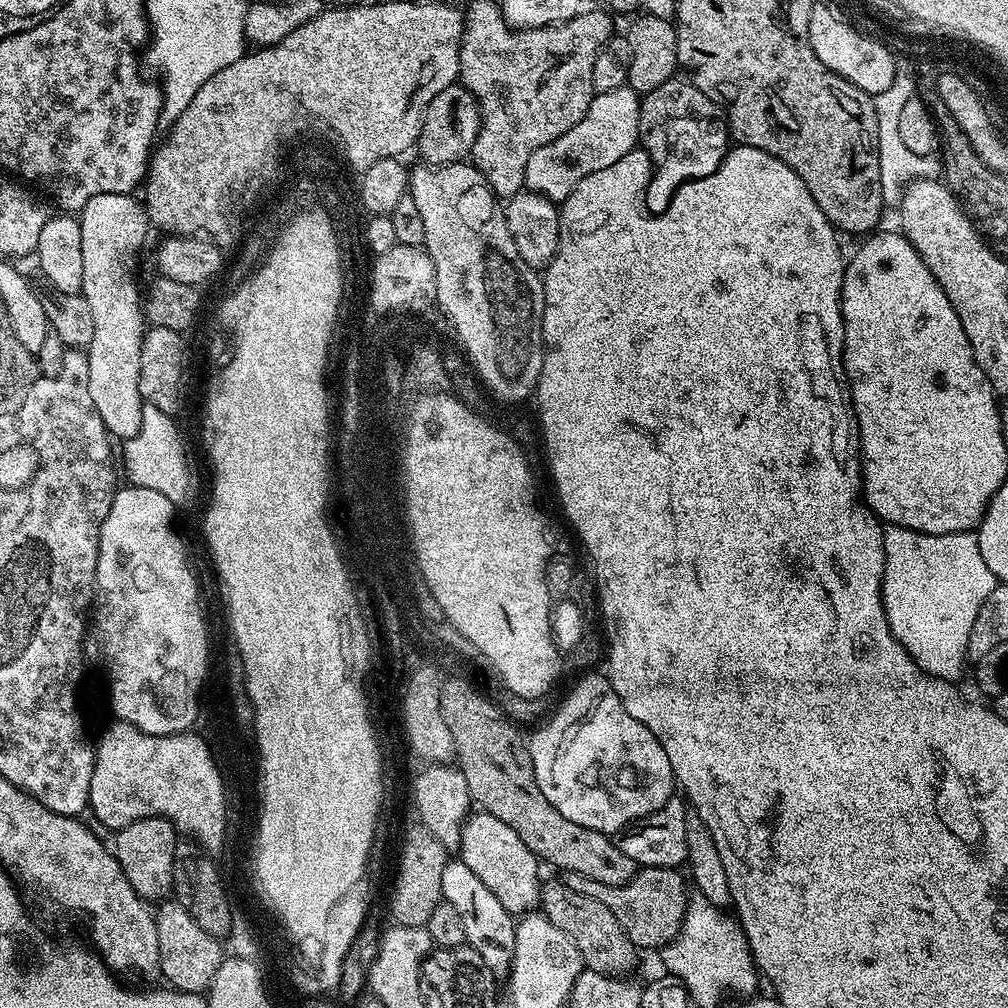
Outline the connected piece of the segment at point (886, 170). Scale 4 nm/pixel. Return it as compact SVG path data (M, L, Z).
M903 58L897 59L896 69L894 70L894 82L886 86L875 97L876 117L878 118L878 162L880 163L880 186L885 201L899 201L903 191L912 183L913 180L922 180L933 175L937 171L938 164L933 157L919 156L914 154L902 143L902 138L898 134L898 118L902 111L902 106L906 106L908 100L913 99L918 92L916 76L912 73L912 64Z

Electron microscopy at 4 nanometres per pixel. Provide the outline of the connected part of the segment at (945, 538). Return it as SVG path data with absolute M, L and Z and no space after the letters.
M897 524L884 529L884 577L880 583L880 593L886 610L886 622L912 661L940 680L959 681L968 660L968 643L974 618L978 618L982 602L986 602L990 590L994 590L997 583L990 566L986 566L982 540L975 531L931 536Z

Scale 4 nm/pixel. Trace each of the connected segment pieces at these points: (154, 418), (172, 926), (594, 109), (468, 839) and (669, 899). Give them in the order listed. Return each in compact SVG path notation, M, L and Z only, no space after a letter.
M145 404L138 434L123 441L122 472L123 475L124 472L128 475L129 485L146 490L158 490L158 494L166 494L166 498L170 498L173 506L180 506L188 496L188 456L184 453L180 432L172 420L175 419L169 413Z
M165 899L159 908L155 913L155 918L156 929L158 930L161 977L165 981L168 979L172 983L169 985L175 991L207 993L222 959L221 941L215 936L206 934L206 930L202 930L202 926L198 926L198 922L194 922L194 918L188 913L187 907L179 899Z
M627 86L595 93L586 114L577 124L570 126L566 134L554 138L554 142L546 142L546 146L538 146L538 150L530 154L524 188L563 202L586 174L606 170L606 166L614 166L618 158L626 158L626 154L637 147L640 138L641 99L641 93Z
M483 810L473 811L464 821L458 856L470 870L474 870L474 874L478 874L478 878L482 878L482 886L488 887L490 894L494 894L513 917L531 913L535 909L532 907L540 904L541 861L536 859L526 842L502 822L502 818L494 818L494 814Z
M641 867L636 877L622 886L606 886L602 882L594 882L594 878L586 878L582 874L567 873L566 883L570 890L578 894L586 894L586 898L594 898L618 918L624 933L635 944L637 949L663 949L680 935L680 927L686 914L686 906L690 899L689 881L683 871L675 868Z

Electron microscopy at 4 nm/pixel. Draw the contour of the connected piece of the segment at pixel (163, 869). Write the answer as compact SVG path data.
M162 816L142 818L115 833L114 855L126 874L126 882L134 886L140 899L145 902L160 902L173 891L178 833L172 823Z

